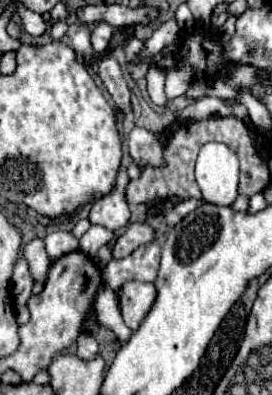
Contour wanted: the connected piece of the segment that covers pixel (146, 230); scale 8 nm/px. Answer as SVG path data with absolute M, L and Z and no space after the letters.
M130 223L126 231L122 231L116 237L114 245L114 259L124 259L134 249L138 249L144 243L150 243L156 239L156 231L148 223Z

